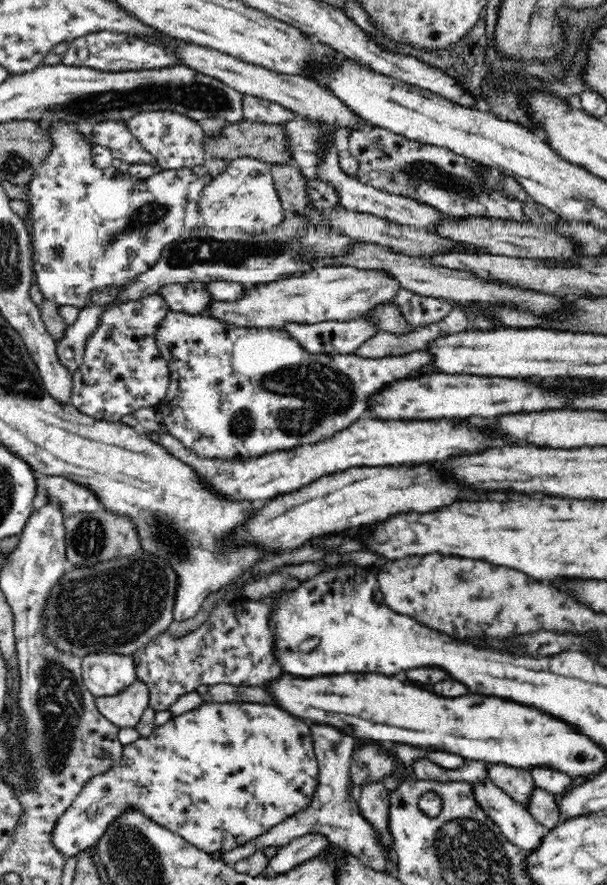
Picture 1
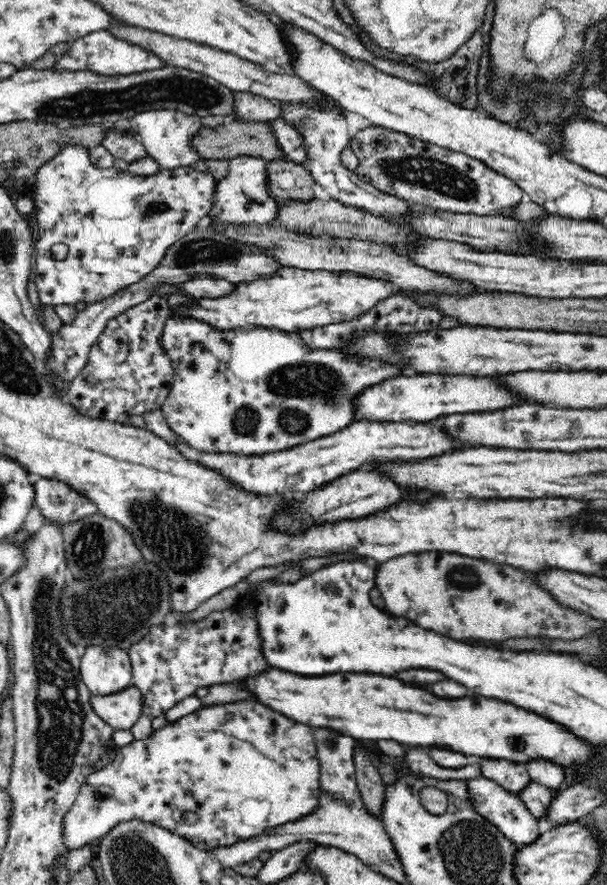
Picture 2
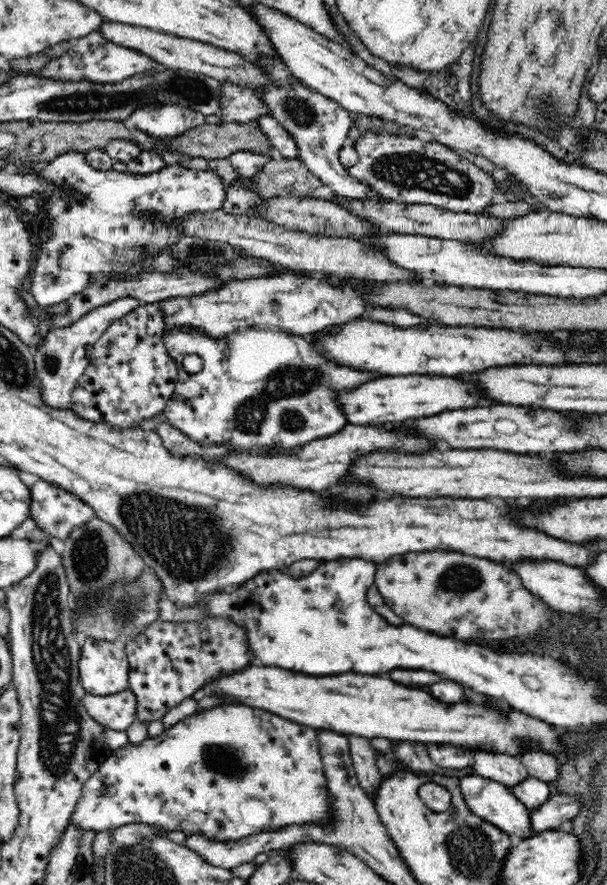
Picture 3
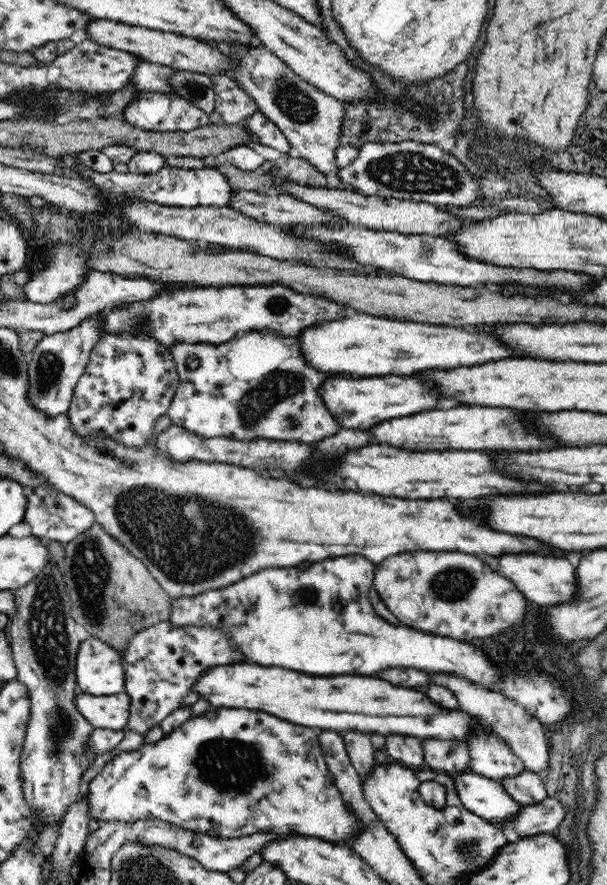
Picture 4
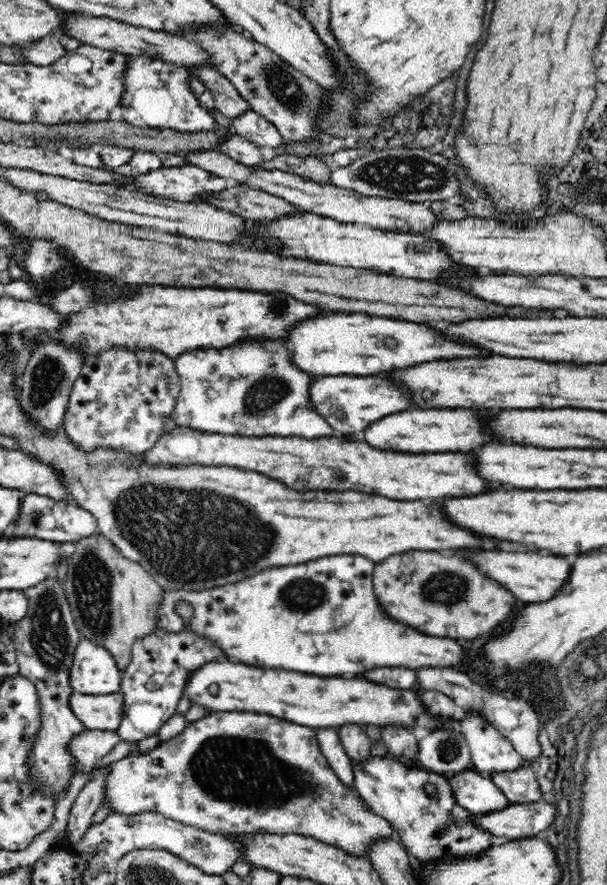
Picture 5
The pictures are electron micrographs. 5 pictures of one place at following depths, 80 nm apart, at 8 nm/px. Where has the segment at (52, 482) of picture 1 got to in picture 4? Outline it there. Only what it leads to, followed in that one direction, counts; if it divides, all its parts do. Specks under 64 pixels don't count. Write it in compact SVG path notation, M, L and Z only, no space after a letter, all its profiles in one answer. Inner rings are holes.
M39 485L33 488L27 498L24 522L30 524L32 536L38 540L55 540L63 545L74 540L80 532L86 532L88 528L97 522L95 514L86 505L80 504L72 496L58 491L51 486Z

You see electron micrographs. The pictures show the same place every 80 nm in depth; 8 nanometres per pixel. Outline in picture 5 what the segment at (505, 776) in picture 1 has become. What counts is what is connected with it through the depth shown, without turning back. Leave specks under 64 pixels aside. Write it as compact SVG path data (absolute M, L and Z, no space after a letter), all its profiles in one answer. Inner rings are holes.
M466 713L458 726L462 726L461 733L468 743L471 764L476 772L504 775L526 765L514 745L492 723L484 721L484 717Z

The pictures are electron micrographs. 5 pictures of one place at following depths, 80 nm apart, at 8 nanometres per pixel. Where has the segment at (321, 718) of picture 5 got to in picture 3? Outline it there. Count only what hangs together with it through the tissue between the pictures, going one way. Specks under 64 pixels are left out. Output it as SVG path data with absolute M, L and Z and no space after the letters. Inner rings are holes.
M254 663L240 672L222 676L216 682L208 682L205 689L223 696L227 703L254 704L254 708L278 712L278 716L286 716L286 720L294 720L296 724L312 726L317 730L334 730L346 736L454 744L468 748L468 752L484 748L480 752L506 754L515 758L520 758L529 751L540 751L557 758L561 754L568 754L564 744L560 744L553 725L546 724L546 721L542 722L533 716L530 718L518 710L514 710L508 720L504 720L496 710L468 702L446 706L444 702L432 700L432 696L422 690L406 688L394 680L378 676L338 674L314 678L282 668L260 668L260 664Z

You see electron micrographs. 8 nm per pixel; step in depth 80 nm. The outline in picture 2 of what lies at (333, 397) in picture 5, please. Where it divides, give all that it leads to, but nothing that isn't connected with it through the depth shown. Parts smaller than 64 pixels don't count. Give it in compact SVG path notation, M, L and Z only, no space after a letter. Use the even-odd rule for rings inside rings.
M408 373L383 380L358 397L358 421L402 422L402 420L434 420L448 414L466 414L466 412L498 412L506 406L512 408L520 402L514 394L500 388L495 377L476 377L468 375L440 375L426 373Z

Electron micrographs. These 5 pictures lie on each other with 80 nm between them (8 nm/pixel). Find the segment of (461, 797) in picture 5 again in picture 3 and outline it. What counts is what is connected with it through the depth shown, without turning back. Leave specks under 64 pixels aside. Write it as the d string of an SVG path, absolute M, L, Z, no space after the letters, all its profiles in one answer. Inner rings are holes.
M475 774L460 780L465 802L475 816L481 817L494 827L500 828L509 836L516 835L520 838L532 838L534 832L532 830L532 821L530 821L530 809L520 802L508 787Z

